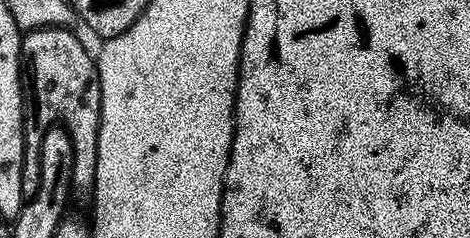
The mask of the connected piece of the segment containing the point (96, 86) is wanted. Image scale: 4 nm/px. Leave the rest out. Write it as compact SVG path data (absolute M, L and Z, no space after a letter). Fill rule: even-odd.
M69 27L33 29L21 38L21 67L23 92L25 94L25 154L23 155L23 191L32 195L37 191L39 175L39 151L41 137L46 129L60 123L71 135L73 144L72 184L85 191L92 190L95 183L95 163L99 151L99 127L101 126L101 84L94 54L85 50L85 45Z

